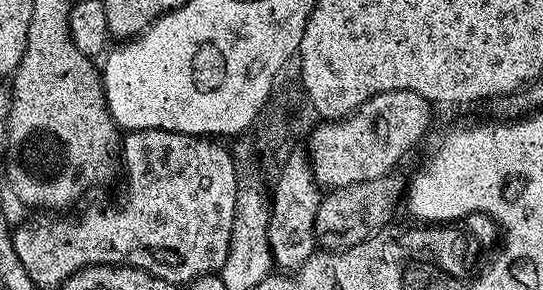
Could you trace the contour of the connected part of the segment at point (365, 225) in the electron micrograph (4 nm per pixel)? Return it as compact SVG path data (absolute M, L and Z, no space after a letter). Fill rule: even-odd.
M396 174L374 178L370 182L358 182L342 188L325 191L320 197L318 218L314 218L316 242L321 249L341 252L370 240L381 230L387 229L392 220L396 203L401 203L406 184Z

